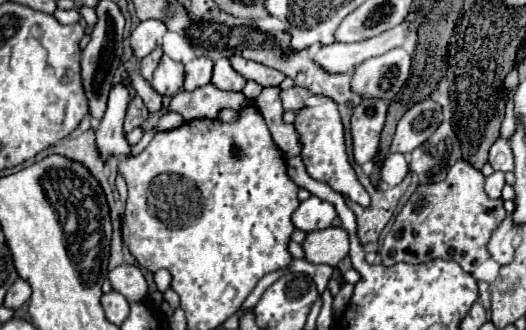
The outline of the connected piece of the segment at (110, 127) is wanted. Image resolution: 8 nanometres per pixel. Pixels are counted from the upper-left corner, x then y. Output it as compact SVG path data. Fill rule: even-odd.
M120 83L112 88L106 114L96 130L96 148L104 160L110 156L126 156L130 152L130 146L122 130L123 119L131 100L126 87Z

